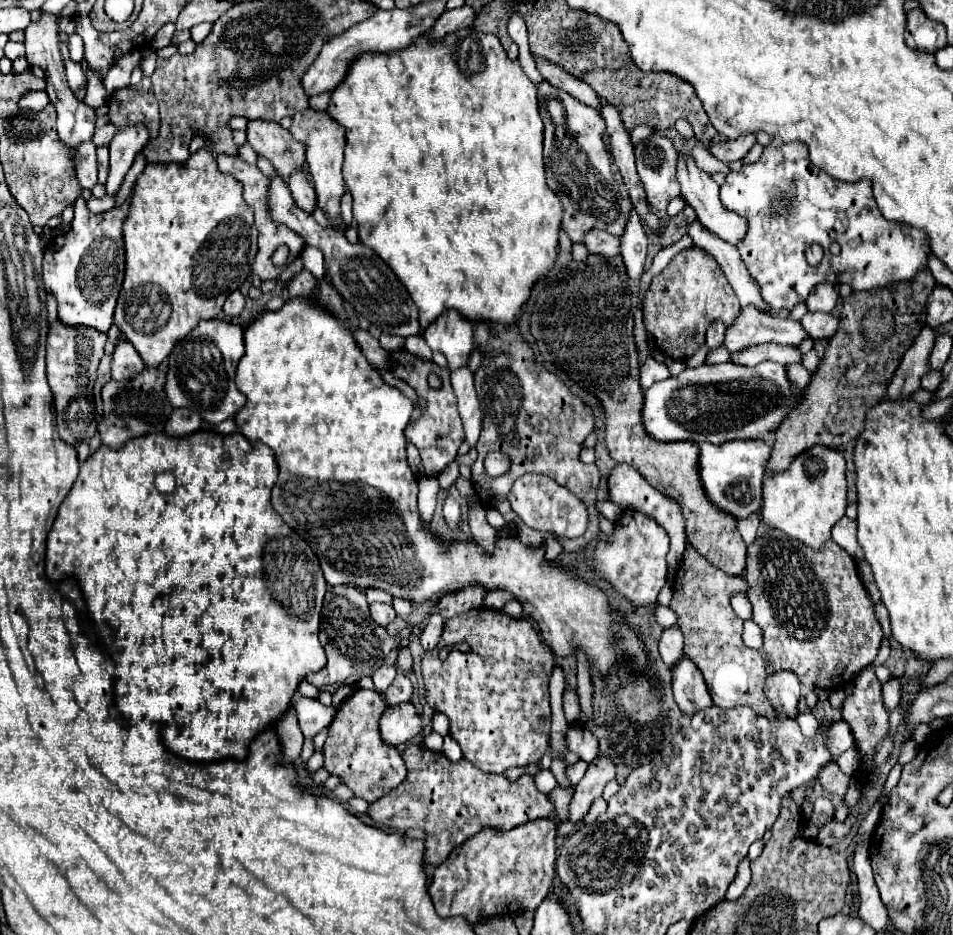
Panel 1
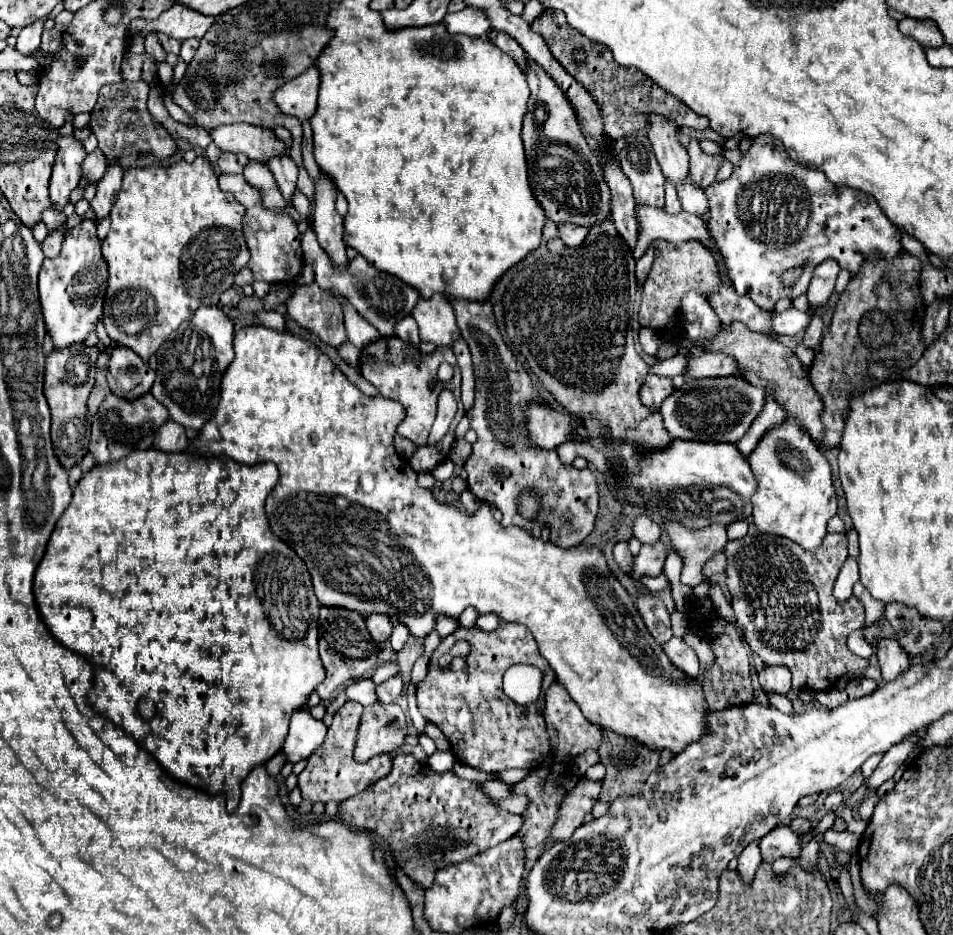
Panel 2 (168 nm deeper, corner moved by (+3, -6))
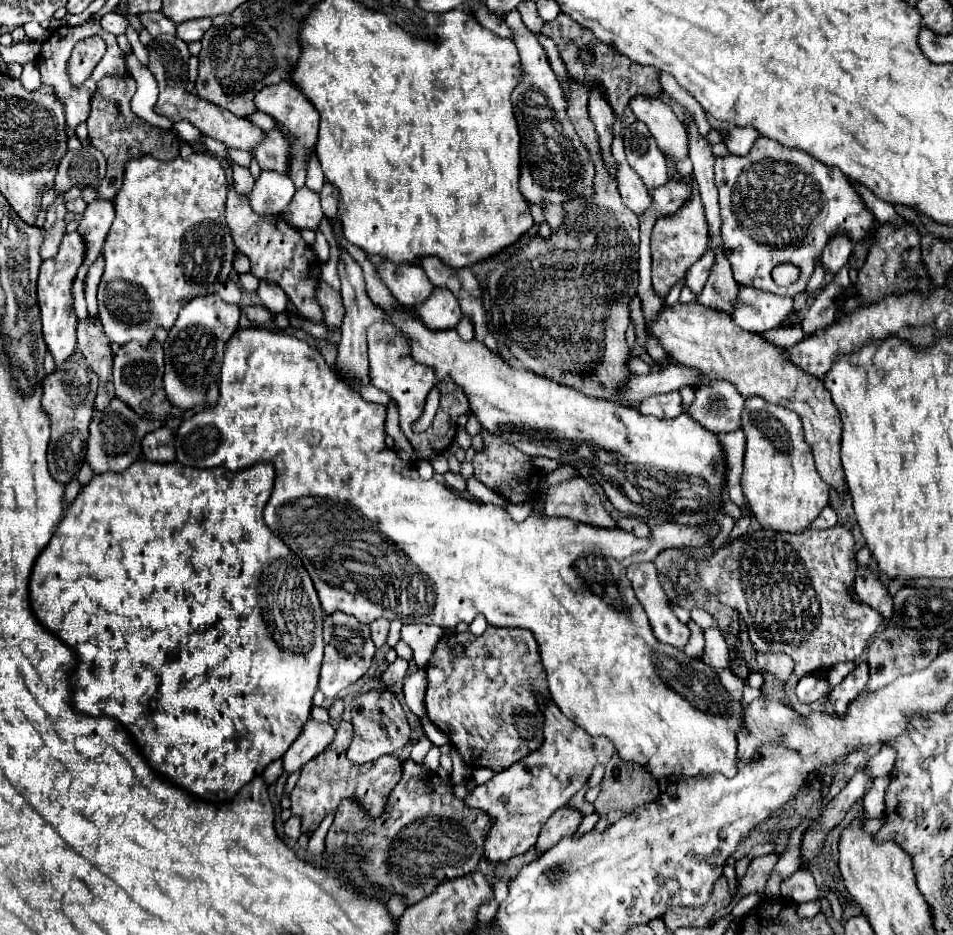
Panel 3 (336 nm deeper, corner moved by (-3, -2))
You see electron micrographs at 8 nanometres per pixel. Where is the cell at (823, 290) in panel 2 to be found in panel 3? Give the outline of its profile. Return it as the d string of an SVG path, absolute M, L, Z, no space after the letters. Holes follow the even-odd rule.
M835 236L825 246L823 256L821 256L821 264L823 264L825 272L837 274L849 262L851 254L853 254L853 242L847 236Z

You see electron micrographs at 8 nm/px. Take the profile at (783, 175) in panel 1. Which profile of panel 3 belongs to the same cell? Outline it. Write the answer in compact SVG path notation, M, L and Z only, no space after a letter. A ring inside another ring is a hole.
M759 138L749 154L729 154L715 162L715 186L721 206L721 236L737 284L751 284L763 292L795 298L805 290L825 244L833 236L849 236L861 242L869 228L877 230L877 218L867 210L853 184L837 172L813 160L807 152L785 148L777 140ZM791 262L801 268L801 278L789 288L773 282L771 270Z

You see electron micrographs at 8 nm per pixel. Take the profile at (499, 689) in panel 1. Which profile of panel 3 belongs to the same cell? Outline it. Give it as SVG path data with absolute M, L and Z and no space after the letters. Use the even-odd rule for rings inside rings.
M487 626L487 630L481 636L475 636L471 632L447 634L439 640L433 658L429 660L427 680L429 680L425 694L427 716L437 728L441 728L441 732L449 736L451 744L459 750L465 764L469 764L471 768L485 766L491 768L493 772L503 772L505 768L513 766L529 752L541 746L545 718L539 702L535 700L535 692L549 696L549 688L533 632L525 628ZM455 644L465 644L465 656L461 658L451 656Z

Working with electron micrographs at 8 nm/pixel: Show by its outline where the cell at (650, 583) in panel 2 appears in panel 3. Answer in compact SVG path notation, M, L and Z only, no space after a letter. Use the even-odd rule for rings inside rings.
M653 562L631 564L627 568L627 578L631 580L635 594L649 616L657 640L685 650L689 642L689 628L679 622L679 618L669 610L669 598L663 590L663 584L657 580L657 570Z

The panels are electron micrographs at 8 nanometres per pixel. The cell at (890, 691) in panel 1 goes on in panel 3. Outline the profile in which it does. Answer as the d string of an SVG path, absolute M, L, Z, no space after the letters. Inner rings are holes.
M857 568L857 578L855 578L855 592L859 596L859 602L873 606L875 612L881 612L885 626L889 628L889 616L893 612L893 598L889 596L887 588L883 586L881 576L873 574L869 568Z

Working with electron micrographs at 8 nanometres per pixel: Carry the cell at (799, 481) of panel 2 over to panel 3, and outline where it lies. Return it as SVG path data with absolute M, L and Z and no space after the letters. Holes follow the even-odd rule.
M753 396L747 398L741 420L747 436L741 486L751 512L763 528L793 534L807 530L829 504L831 488L821 480L815 468L813 452L805 442L801 428L801 418L787 408Z

